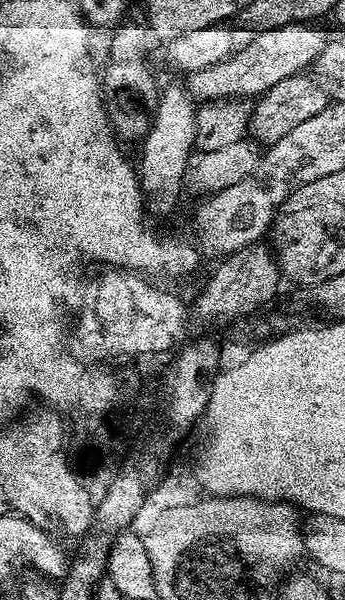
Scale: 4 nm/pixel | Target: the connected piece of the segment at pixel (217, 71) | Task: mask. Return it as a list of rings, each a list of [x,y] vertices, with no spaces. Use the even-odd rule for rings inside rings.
[[[310,22],[254,32],[242,48],[240,45],[225,60],[198,72],[188,73],[188,91],[197,102],[262,96],[267,90],[271,90],[271,86],[275,86],[275,82],[302,75],[317,60],[327,43],[327,36],[317,27],[316,23]]]

